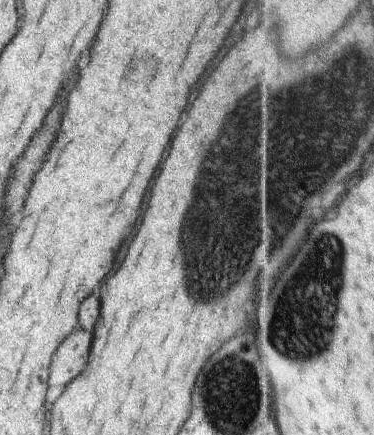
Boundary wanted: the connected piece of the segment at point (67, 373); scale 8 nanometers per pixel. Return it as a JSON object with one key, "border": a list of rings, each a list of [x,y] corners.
{"border":[[[84,329],[72,331],[56,349],[50,365],[50,379],[48,383],[54,385],[66,385],[70,379],[74,379],[86,365],[88,349],[90,349],[90,333]]]}

